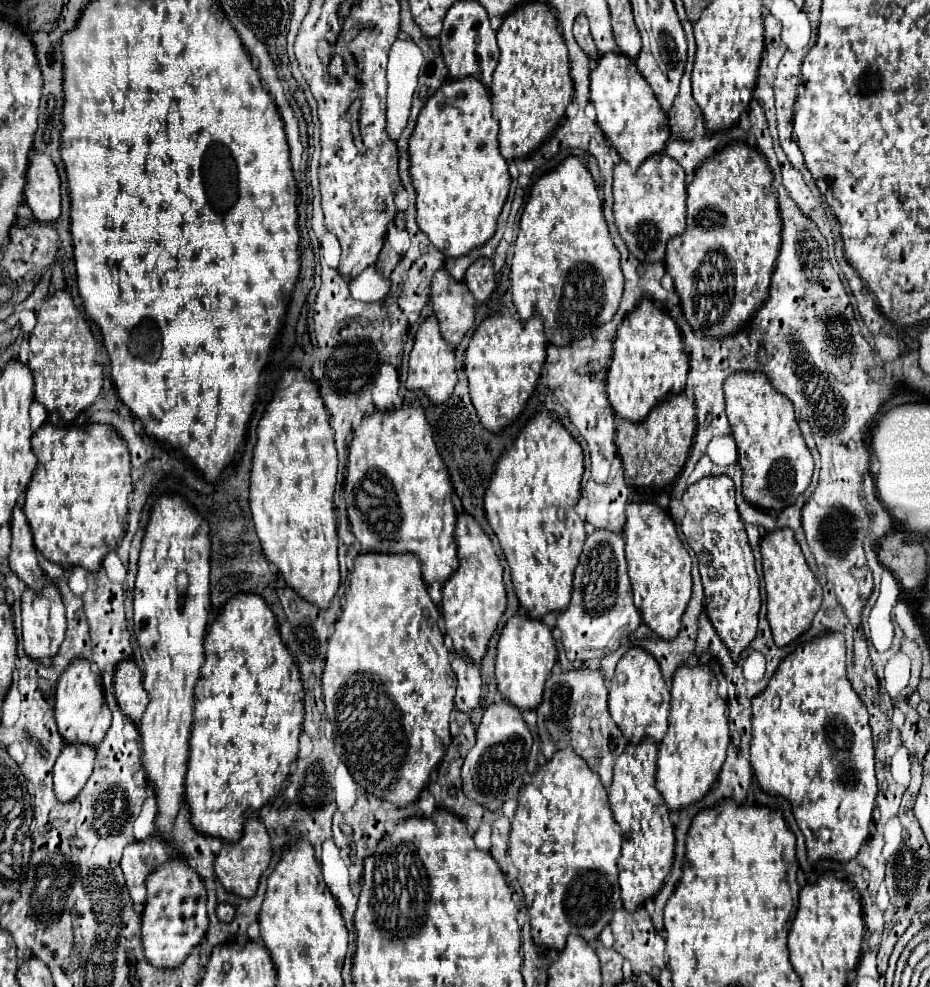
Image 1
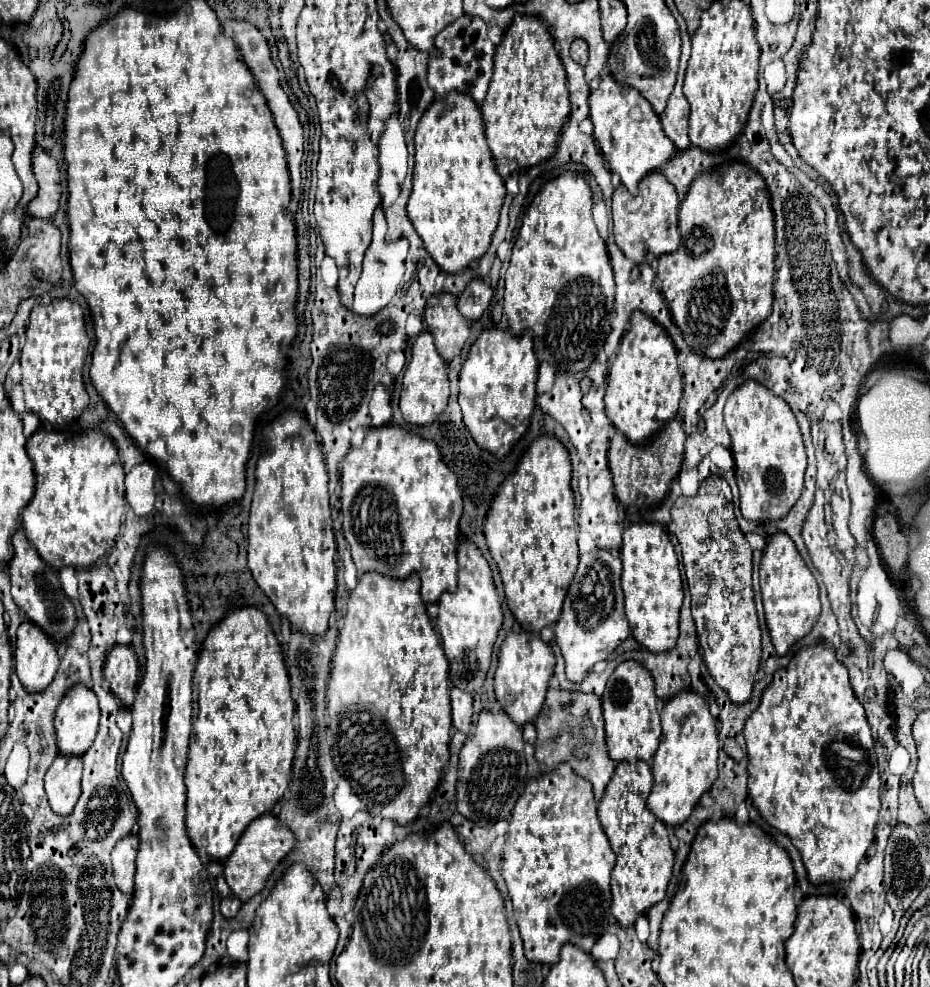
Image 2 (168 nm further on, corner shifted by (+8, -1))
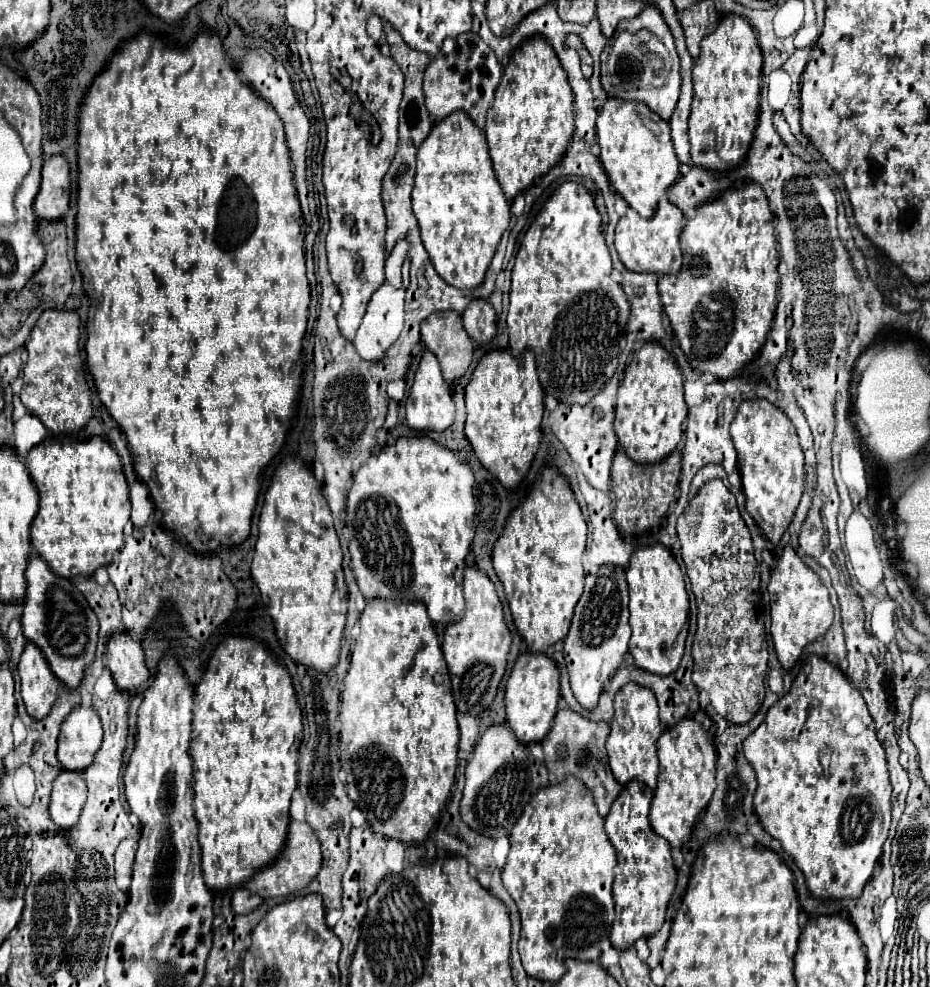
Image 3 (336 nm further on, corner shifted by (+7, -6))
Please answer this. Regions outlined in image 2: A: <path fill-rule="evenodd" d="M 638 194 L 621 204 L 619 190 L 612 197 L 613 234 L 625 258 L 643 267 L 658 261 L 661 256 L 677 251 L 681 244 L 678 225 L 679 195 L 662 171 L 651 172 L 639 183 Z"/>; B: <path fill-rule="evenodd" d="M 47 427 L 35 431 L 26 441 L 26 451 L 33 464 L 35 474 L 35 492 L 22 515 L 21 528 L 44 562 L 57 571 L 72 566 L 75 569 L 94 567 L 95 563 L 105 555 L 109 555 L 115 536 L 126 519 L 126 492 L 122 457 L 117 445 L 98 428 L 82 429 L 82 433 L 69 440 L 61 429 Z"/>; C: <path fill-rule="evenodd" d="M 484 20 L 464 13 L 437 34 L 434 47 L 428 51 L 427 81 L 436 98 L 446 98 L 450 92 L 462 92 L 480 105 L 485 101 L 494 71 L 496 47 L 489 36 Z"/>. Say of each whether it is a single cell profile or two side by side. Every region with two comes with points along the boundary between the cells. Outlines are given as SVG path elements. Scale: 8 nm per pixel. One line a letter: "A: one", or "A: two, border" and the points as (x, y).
A: one
B: one
C: one

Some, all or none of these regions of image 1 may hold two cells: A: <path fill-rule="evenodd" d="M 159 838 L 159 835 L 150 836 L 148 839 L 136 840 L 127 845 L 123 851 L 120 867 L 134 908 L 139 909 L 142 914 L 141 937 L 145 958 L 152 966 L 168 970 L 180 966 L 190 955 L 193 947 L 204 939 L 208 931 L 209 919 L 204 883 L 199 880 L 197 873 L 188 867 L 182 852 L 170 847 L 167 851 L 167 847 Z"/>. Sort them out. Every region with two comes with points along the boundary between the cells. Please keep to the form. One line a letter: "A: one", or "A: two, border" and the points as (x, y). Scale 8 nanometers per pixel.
A: two, border (171, 849), (171, 860), (167, 864), (158, 867), (146, 878), (146, 899), (140, 910)

